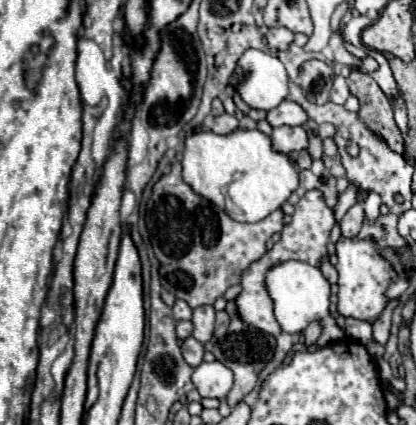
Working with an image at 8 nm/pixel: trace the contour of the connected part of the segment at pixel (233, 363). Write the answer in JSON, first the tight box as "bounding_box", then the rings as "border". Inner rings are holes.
{"bounding_box":[212,316,276,408],"border":[[[238,316],[232,318],[230,326],[228,326],[228,334],[224,338],[218,338],[212,354],[216,356],[218,362],[222,362],[224,366],[228,366],[232,372],[234,372],[234,386],[232,390],[228,392],[228,406],[234,408],[258,382],[258,372],[264,368],[264,364],[272,358],[272,350],[276,346],[276,340],[274,336],[262,332],[262,330],[256,330],[256,328],[250,328],[248,324],[244,324]]]}

